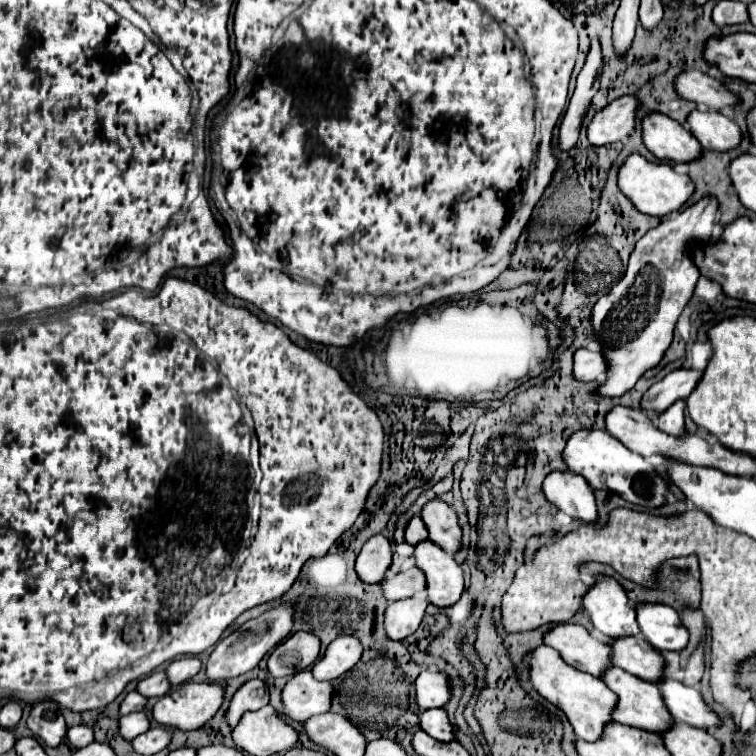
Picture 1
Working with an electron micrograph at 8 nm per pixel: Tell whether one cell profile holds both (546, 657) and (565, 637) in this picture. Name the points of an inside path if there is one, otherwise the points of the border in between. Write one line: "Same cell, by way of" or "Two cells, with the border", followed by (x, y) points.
Two cells, with the border (542, 644), (555, 649), (569, 665), (600, 678)

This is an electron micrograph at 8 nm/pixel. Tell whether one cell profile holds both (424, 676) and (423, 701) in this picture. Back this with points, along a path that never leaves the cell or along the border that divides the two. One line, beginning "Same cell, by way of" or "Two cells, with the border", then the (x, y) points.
Same cell, by way of (430, 689)

